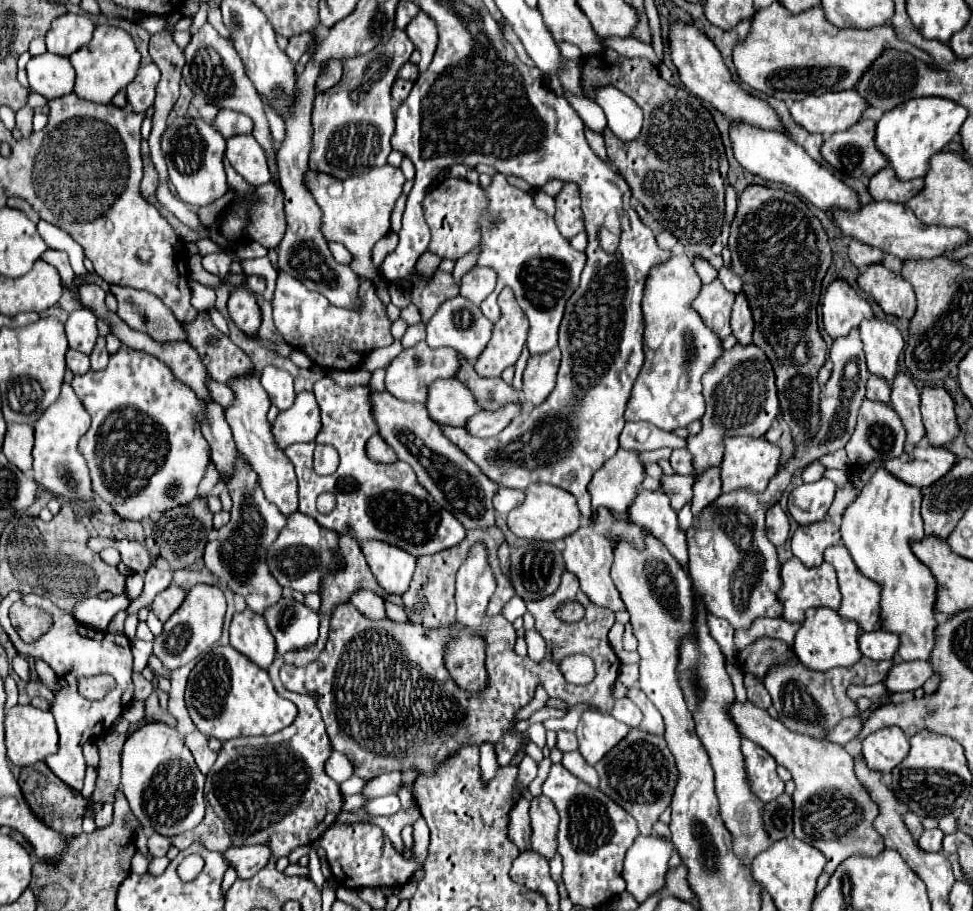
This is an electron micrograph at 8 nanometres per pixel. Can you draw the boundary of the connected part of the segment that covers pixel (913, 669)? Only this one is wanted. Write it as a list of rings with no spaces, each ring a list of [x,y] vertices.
[[[901,661],[893,665],[889,677],[885,679],[885,687],[889,691],[915,691],[923,687],[923,683],[933,675],[929,661]]]

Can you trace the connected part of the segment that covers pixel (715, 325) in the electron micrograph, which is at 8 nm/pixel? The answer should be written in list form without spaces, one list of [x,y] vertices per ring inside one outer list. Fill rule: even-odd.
[[[715,279],[709,285],[703,285],[701,293],[697,299],[691,303],[691,309],[699,313],[703,323],[717,333],[717,337],[723,341],[725,337],[731,335],[731,325],[729,325],[729,313],[733,305],[735,295],[729,293],[719,279]]]

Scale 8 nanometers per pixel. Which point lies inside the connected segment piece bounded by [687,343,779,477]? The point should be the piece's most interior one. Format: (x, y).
(739, 390)

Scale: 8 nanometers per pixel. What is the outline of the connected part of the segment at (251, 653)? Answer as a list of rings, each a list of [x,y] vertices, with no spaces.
[[[251,609],[235,613],[229,635],[233,649],[247,655],[255,665],[269,669],[275,657],[275,639],[261,615]]]

